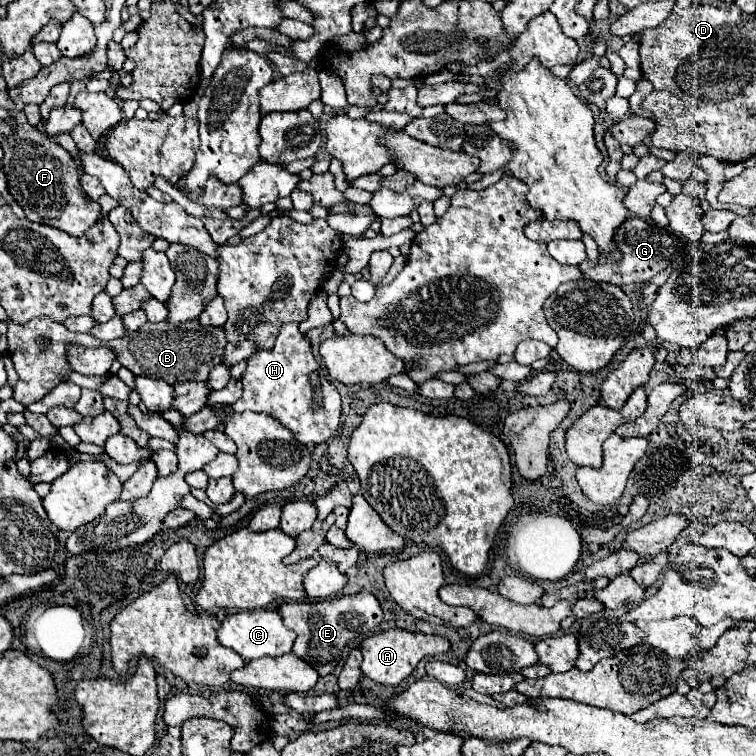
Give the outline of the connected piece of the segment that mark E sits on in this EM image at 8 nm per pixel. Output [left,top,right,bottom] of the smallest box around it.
[280,592,382,676]

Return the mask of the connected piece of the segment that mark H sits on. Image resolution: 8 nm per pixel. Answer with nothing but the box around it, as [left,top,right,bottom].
[232,322,340,446]

